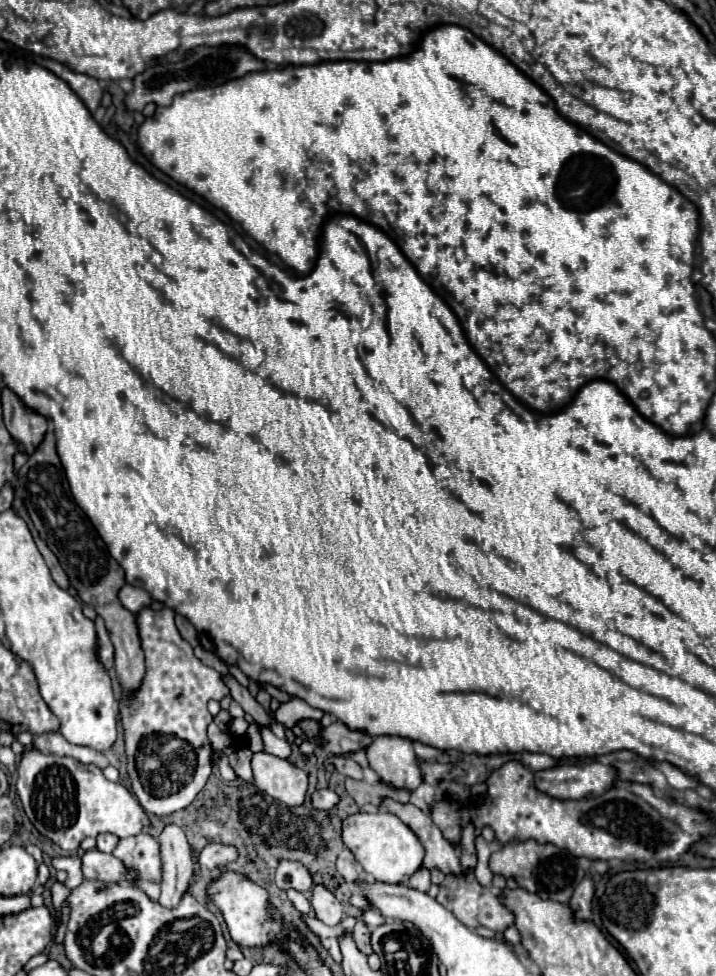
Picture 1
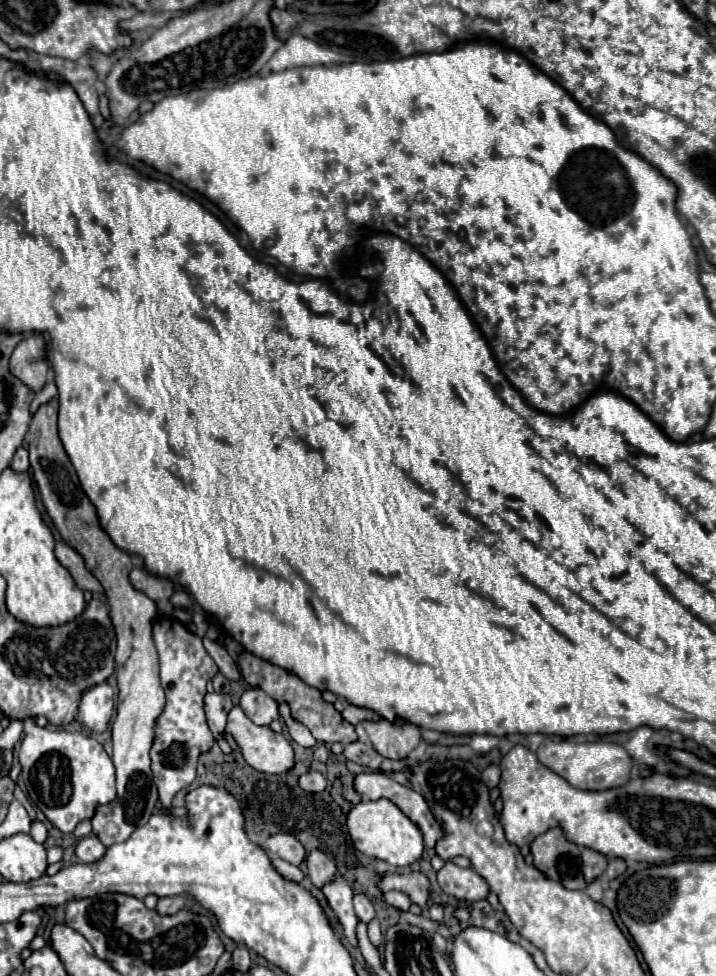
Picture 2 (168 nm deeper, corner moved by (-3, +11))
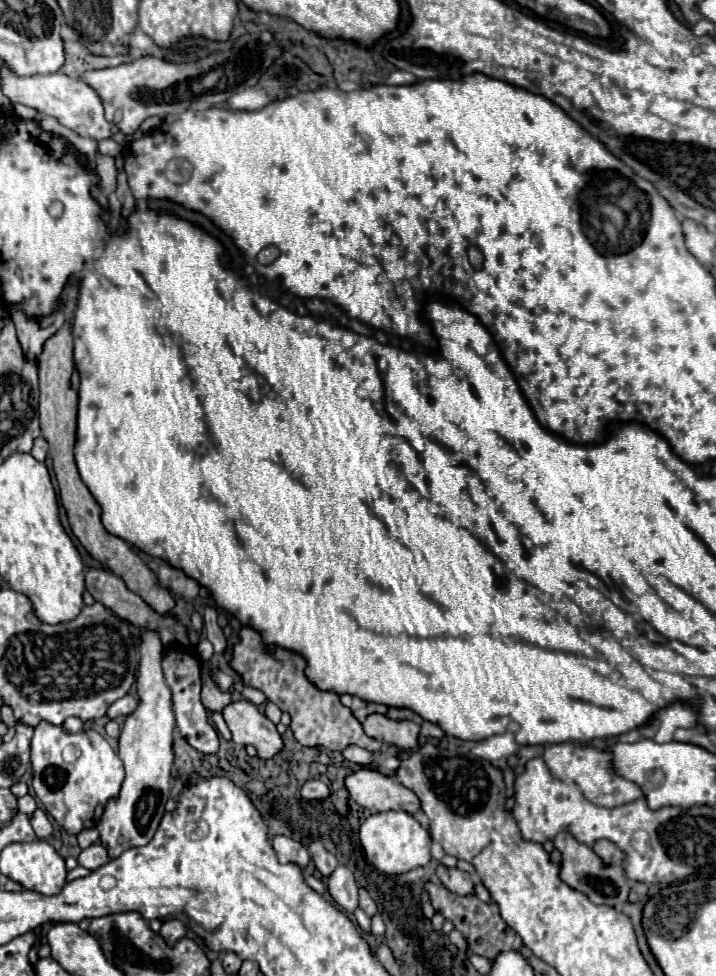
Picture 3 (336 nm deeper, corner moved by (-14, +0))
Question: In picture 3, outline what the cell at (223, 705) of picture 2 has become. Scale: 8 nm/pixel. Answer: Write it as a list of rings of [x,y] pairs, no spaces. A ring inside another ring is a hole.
[[[202,665],[202,703],[208,711],[218,711],[218,713],[222,713],[222,709],[230,703],[230,693],[222,693],[216,687],[206,665]]]

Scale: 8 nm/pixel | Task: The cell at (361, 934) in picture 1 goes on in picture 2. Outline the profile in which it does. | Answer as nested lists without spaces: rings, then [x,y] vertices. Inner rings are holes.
[[[355,894],[355,896],[353,896],[353,906],[355,906],[355,914],[357,914],[359,920],[369,922],[369,920],[375,918],[373,904],[371,904],[371,900],[369,900],[365,894]]]

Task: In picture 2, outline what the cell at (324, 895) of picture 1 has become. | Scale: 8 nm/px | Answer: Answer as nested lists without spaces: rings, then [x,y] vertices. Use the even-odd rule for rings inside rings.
[[[313,850],[307,854],[305,858],[307,862],[307,874],[311,878],[311,882],[321,888],[323,884],[327,884],[329,880],[333,880],[337,868],[335,868],[335,860],[331,856],[327,856],[321,850]]]

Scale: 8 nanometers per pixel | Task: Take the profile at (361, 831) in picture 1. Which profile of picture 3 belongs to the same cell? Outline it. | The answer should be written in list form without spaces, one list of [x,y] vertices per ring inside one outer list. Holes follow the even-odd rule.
[[[406,811],[374,813],[360,825],[360,843],[366,859],[386,875],[408,873],[416,867],[430,863],[430,835],[428,831]]]

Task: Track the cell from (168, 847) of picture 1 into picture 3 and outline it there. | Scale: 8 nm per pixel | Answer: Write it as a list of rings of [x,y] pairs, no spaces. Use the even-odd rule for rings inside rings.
[[[168,919],[168,921],[164,921],[160,935],[164,939],[168,939],[168,943],[176,943],[176,939],[186,935],[186,923],[180,919]]]

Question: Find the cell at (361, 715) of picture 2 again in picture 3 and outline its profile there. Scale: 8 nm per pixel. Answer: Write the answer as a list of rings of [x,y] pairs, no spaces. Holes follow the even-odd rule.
[[[388,709],[386,717],[388,717],[388,719],[394,719],[394,721],[404,721],[404,719],[408,719],[408,721],[414,721],[414,723],[418,723],[418,725],[424,723],[424,719],[422,719],[420,715],[416,715],[414,711],[410,711],[410,709]]]

